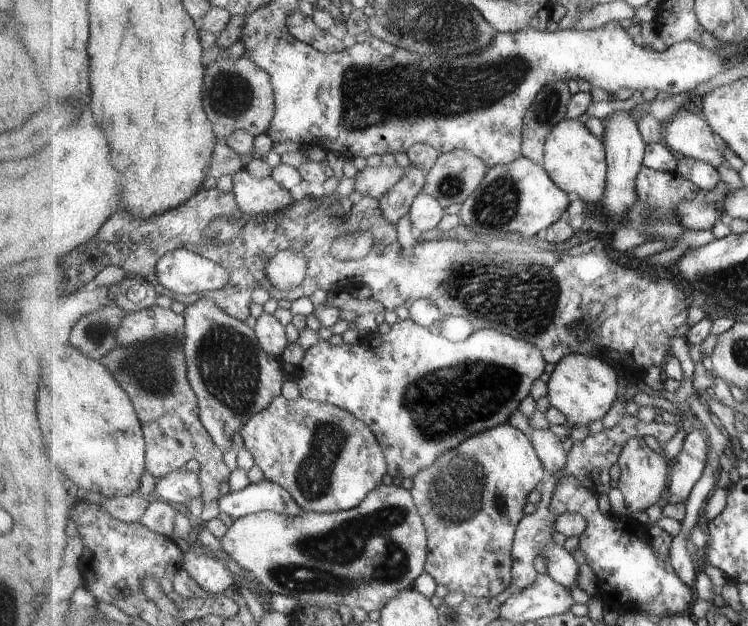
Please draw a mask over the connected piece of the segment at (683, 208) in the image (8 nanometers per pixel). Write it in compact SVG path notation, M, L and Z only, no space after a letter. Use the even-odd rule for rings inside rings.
M693 199L683 200L677 206L677 218L679 224L685 230L711 230L717 220L724 221L726 215L723 211L714 208L713 204L708 204L704 200Z

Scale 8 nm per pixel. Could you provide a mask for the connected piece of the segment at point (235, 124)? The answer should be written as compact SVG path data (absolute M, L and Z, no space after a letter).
M220 51L217 58L206 67L204 84L205 108L219 143L225 143L233 132L245 130L253 136L268 134L275 114L275 91L271 78L247 56L231 58Z

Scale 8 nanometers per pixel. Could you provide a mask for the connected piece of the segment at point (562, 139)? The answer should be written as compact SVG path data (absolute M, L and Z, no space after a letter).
M577 119L561 120L547 136L543 165L553 182L585 204L602 202L607 186L608 161L604 140L597 138L585 123Z

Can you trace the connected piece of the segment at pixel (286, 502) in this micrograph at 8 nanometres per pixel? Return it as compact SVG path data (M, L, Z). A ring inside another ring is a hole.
M254 476L247 488L223 494L217 503L220 510L234 520L263 511L287 516L295 516L304 512L289 490L259 476Z

